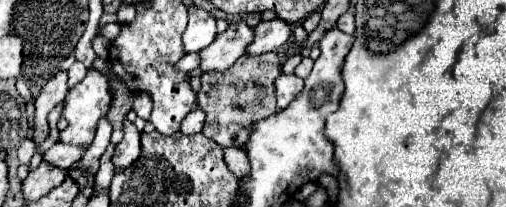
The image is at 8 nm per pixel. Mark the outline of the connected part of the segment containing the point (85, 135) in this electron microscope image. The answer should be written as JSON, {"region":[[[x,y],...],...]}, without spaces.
{"region":[[[88,70],[86,78],[68,92],[66,96],[66,108],[62,112],[62,116],[68,120],[66,129],[60,132],[59,140],[67,144],[74,144],[74,146],[82,146],[88,148],[94,140],[96,128],[98,128],[98,120],[104,118],[108,114],[110,102],[112,102],[112,86],[110,86],[110,78],[108,74],[102,74],[98,70]]]}

